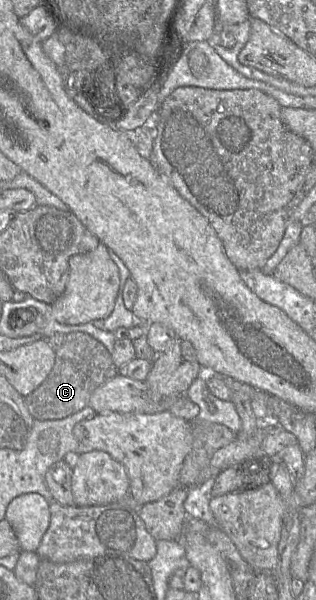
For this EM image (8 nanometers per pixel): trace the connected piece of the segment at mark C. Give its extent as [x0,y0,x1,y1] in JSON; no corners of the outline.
[25,332,118,420]

